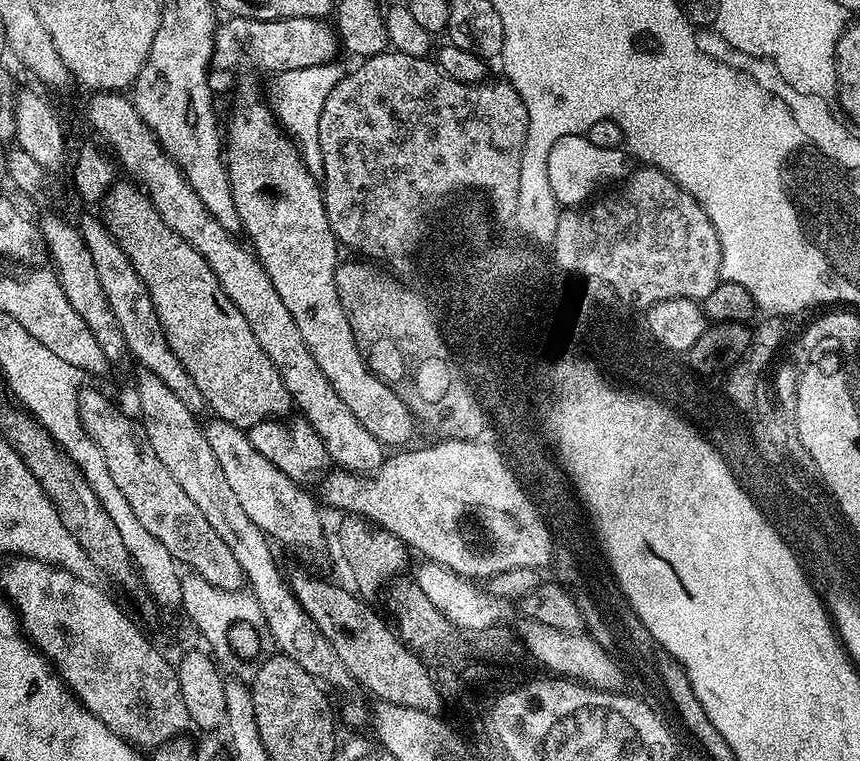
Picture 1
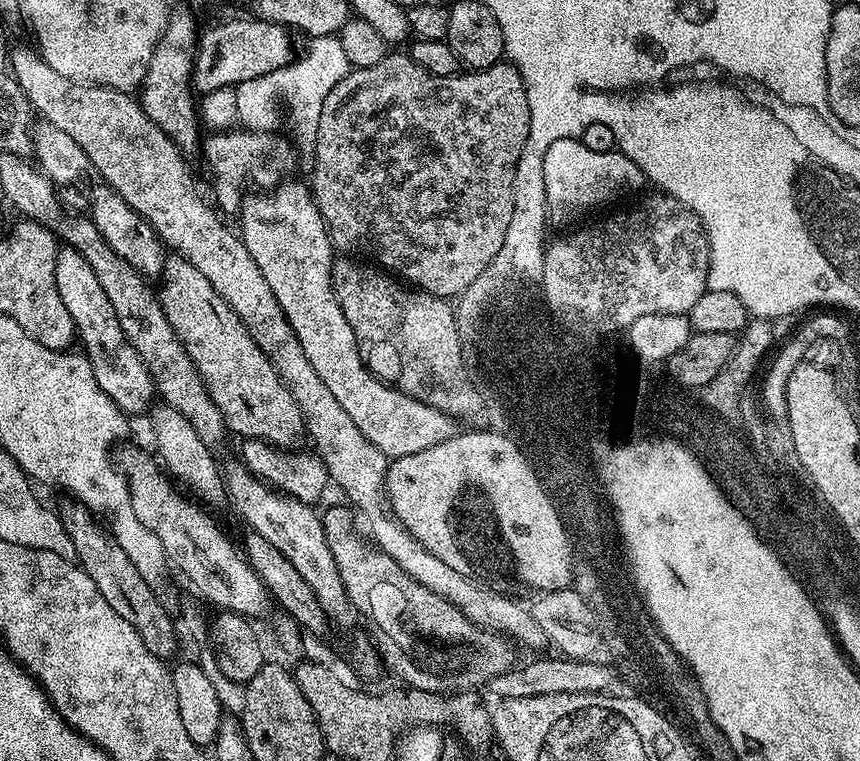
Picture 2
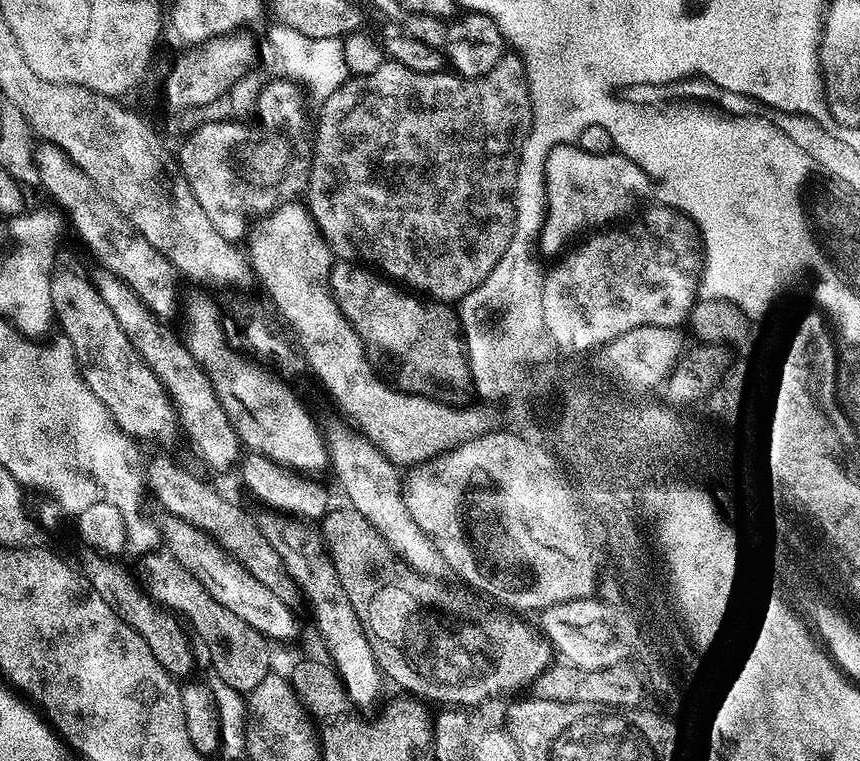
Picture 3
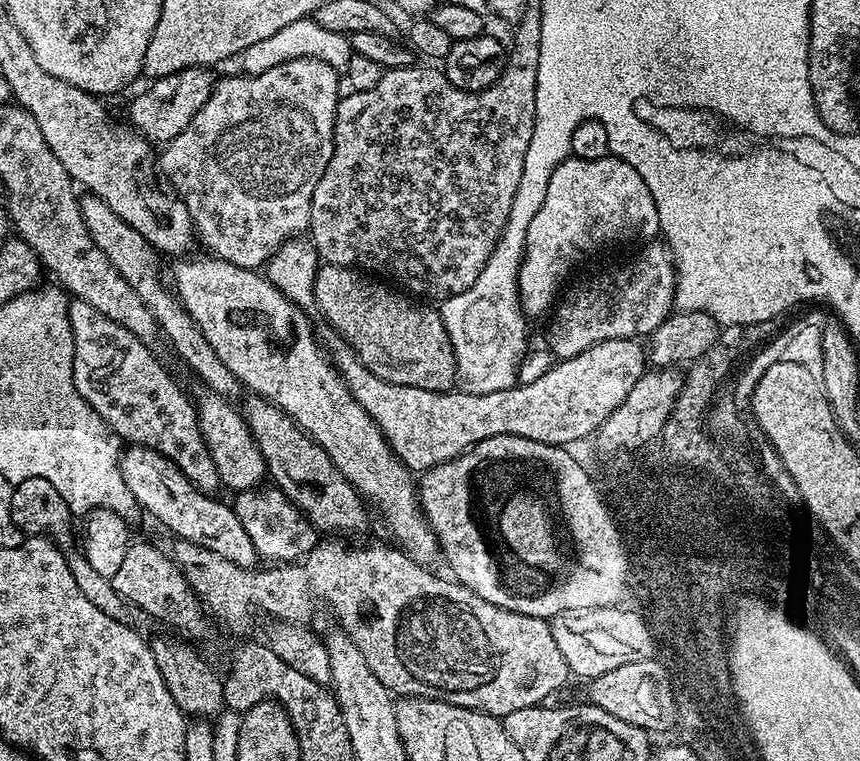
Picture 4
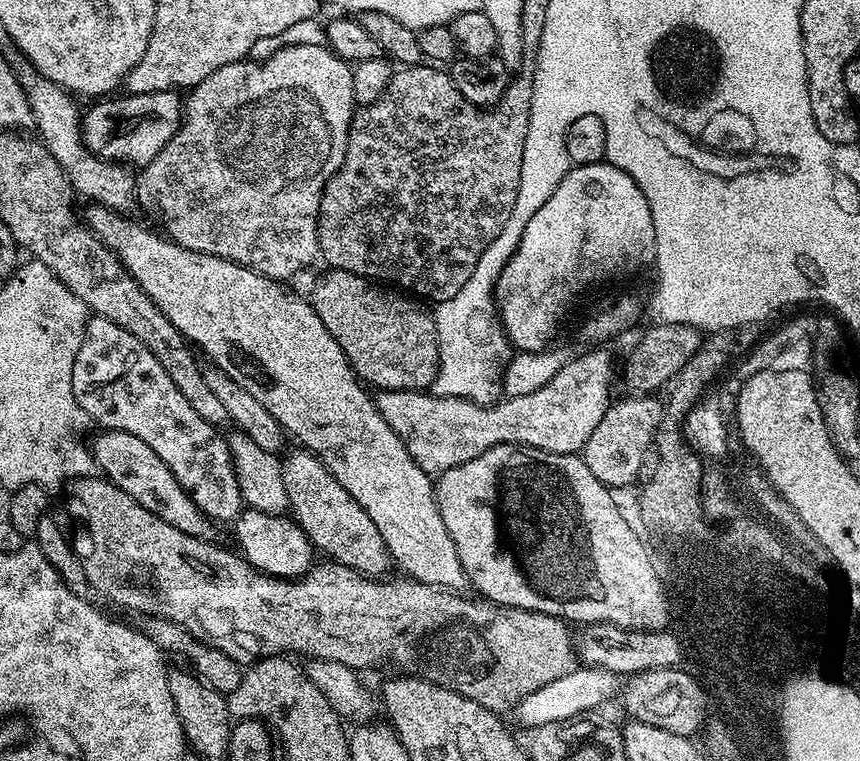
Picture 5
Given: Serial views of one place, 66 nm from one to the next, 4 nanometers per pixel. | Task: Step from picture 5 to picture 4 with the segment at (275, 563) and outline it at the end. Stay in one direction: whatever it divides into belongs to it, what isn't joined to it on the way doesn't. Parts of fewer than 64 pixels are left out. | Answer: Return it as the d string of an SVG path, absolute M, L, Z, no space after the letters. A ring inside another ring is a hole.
M268 486L265 492L260 491L237 492L234 496L238 522L242 522L246 534L250 534L257 557L264 559L265 556L268 562L296 562L307 556L318 543L317 533L312 530L296 532L296 520L301 519L301 514L279 488Z

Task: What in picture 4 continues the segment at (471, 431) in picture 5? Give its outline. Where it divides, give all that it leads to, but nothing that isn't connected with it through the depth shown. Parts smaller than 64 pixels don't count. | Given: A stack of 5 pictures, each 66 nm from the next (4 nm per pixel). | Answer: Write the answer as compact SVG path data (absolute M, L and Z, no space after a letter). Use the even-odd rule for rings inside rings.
M331 330L325 333L324 340L322 336L323 347L332 365L346 382L350 394L354 394L358 406L362 406L362 410L366 410L366 414L374 418L394 454L413 474L429 472L434 466L468 452L478 442L495 436L521 436L534 442L546 442L557 446L572 446L575 440L587 441L603 426L610 414L623 405L627 394L634 389L634 384L646 372L646 352L641 345L640 348L636 345L639 343L635 339L607 340L582 350L582 354L574 358L553 363L552 368L546 370L542 378L529 384L517 383L516 387L510 390L498 390L494 394L481 396L463 390L431 392L418 390L418 386L388 384L375 376L367 363L356 360L357 353L346 343L343 336Z

